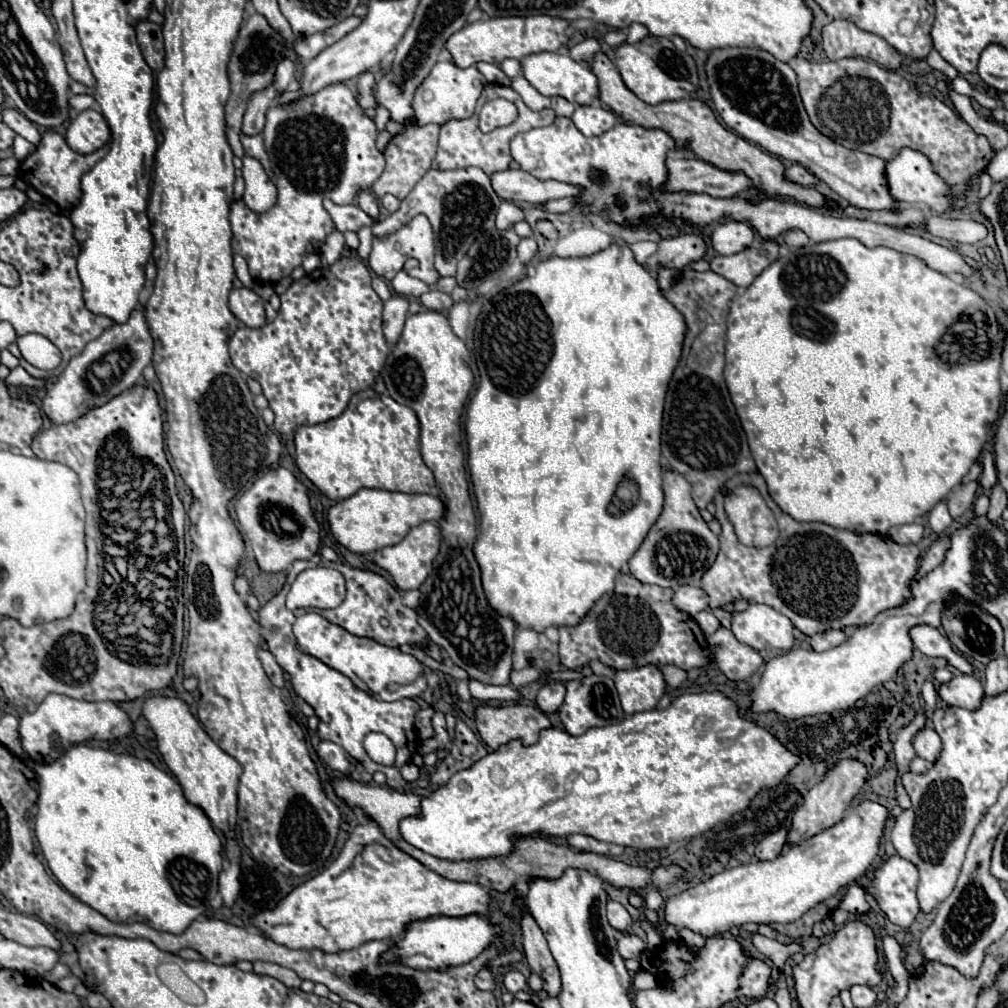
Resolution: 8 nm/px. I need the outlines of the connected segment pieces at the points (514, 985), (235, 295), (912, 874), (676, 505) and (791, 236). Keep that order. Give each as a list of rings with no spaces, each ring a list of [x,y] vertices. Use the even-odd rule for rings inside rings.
[[[511,971],[511,973],[507,973],[503,983],[505,983],[507,991],[511,991],[511,993],[523,991],[523,989],[527,987],[527,979],[525,979],[525,977],[523,977],[523,973],[519,973],[519,971]]]
[[[247,287],[231,291],[229,309],[247,327],[263,327],[265,325],[263,299]]]
[[[893,855],[875,871],[875,879],[867,891],[879,901],[889,921],[909,927],[919,911],[919,901],[915,895],[917,881],[917,867],[911,861]]]
[[[665,471],[663,491],[665,491],[663,513],[651,527],[639,551],[631,557],[629,569],[639,581],[659,587],[677,589],[681,585],[699,585],[703,573],[713,565],[717,557],[719,539],[699,515],[699,509],[691,497],[691,485],[681,473]]]
[[[799,229],[787,231],[787,233],[785,233],[785,241],[787,241],[787,245],[795,245],[795,247],[803,247],[803,245],[809,243],[807,235],[805,235],[803,231],[799,231]]]

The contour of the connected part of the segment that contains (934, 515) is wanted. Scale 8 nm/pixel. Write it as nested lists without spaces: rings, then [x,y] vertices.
[[[941,501],[933,507],[933,511],[929,513],[929,525],[933,531],[941,533],[943,529],[947,529],[951,525],[951,515],[949,515],[949,509],[947,509],[947,501]]]

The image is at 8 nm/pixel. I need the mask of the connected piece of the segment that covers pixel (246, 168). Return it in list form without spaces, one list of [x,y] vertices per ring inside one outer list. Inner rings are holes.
[[[245,155],[241,171],[245,179],[243,203],[255,213],[265,213],[267,209],[271,209],[275,205],[273,197],[277,197],[277,189],[263,171],[263,165],[257,159]]]

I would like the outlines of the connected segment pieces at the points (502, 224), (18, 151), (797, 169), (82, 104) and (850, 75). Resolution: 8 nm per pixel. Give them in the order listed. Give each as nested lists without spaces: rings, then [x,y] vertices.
[[[503,201],[499,211],[497,211],[497,229],[509,229],[513,227],[517,221],[523,221],[523,211],[513,205],[511,201]]]
[[[21,135],[15,137],[15,143],[13,143],[13,153],[15,153],[15,159],[23,161],[27,155],[31,155],[35,151],[35,145],[29,143],[27,139],[23,139]]]
[[[799,163],[789,165],[789,167],[785,169],[783,177],[785,177],[787,181],[799,183],[799,185],[803,185],[803,187],[809,187],[809,185],[813,185],[813,183],[817,181],[817,177],[815,177],[815,175],[811,175],[811,173],[809,173],[803,165],[799,165]]]
[[[80,94],[72,96],[69,100],[69,105],[77,111],[83,111],[91,108],[94,102],[95,99],[93,96]]]
[[[793,57],[789,65],[797,73],[799,93],[811,123],[819,133],[847,149],[859,149],[887,161],[895,157],[901,147],[911,147],[927,155],[935,165],[935,171],[955,189],[963,189],[963,175],[983,171],[995,157],[995,151],[991,149],[987,137],[977,135],[951,107],[947,107],[937,97],[921,97],[917,89],[911,87],[897,71],[887,71],[873,61],[865,61],[859,57],[843,57],[837,61],[807,61]]]

